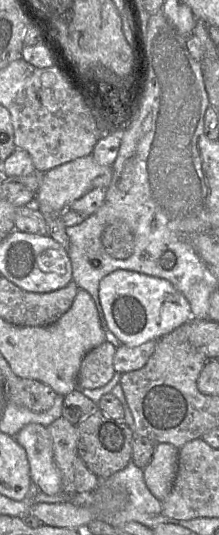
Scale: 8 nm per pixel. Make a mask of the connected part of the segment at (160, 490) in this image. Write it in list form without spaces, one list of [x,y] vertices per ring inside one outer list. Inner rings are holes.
[[[169,443],[155,444],[150,463],[144,468],[144,480],[150,492],[160,501],[170,493],[176,476],[179,449]]]

